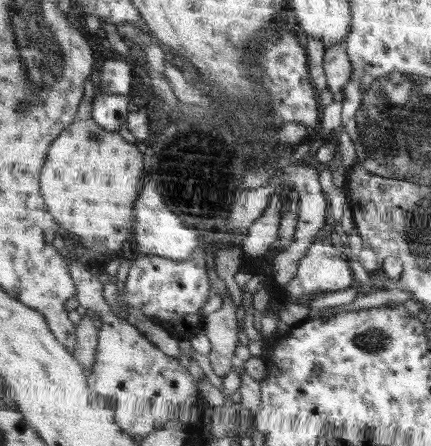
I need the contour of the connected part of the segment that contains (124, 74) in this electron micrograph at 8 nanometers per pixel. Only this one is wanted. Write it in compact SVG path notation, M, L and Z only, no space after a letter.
M119 57L119 60L111 58L107 62L102 62L99 74L100 90L95 95L97 93L130 95L134 90L131 87L131 80L135 75L131 66L123 62L123 57Z

